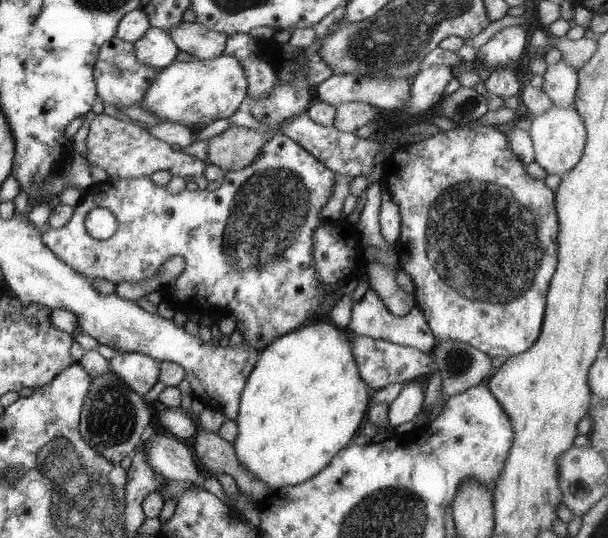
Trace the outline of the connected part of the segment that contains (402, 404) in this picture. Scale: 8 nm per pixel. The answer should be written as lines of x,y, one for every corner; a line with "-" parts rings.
414,379
414,381
408,381
404,384
396,399
388,406
386,415
388,421
386,423
393,429
411,421
420,413
424,393
422,393
420,383
417,380

